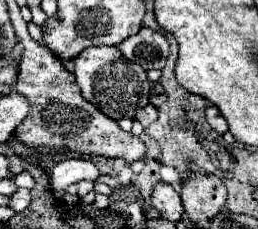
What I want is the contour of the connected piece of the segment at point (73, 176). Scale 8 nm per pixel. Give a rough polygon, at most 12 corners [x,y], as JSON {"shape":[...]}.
{"shape":[[83,158],[63,160],[53,166],[51,188],[67,204],[76,196],[69,184],[95,180],[99,170]]}

